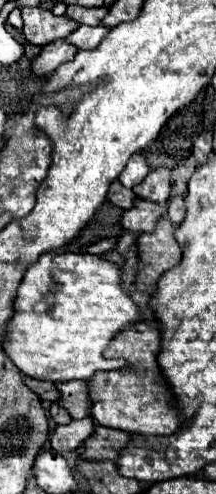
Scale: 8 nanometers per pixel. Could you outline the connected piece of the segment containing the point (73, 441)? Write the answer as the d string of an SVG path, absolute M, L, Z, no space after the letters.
M79 419L79 421L71 421L67 425L57 425L55 433L51 435L51 447L59 453L63 451L75 451L79 449L85 439L89 439L95 433L95 425L93 419Z

